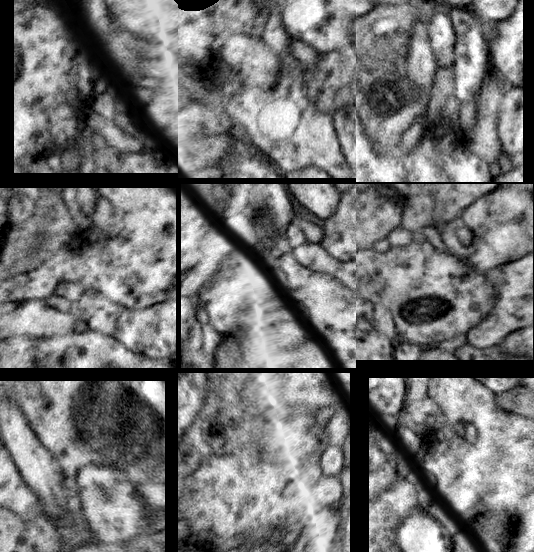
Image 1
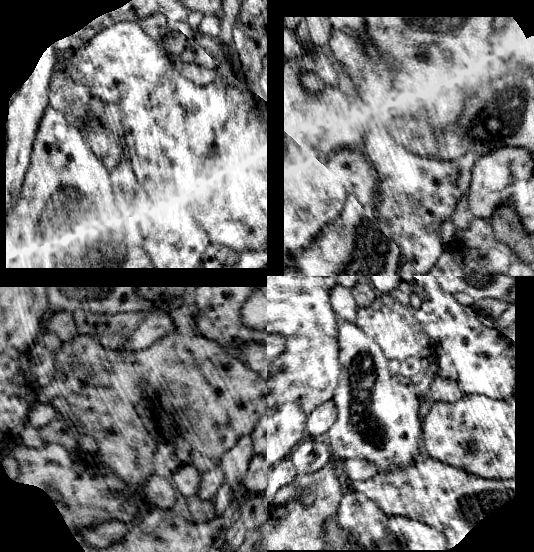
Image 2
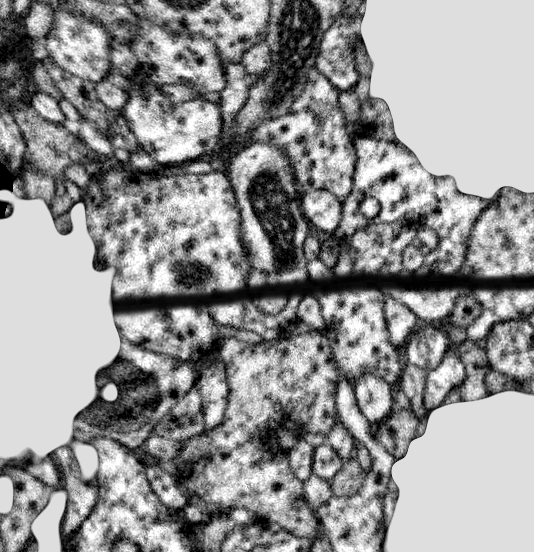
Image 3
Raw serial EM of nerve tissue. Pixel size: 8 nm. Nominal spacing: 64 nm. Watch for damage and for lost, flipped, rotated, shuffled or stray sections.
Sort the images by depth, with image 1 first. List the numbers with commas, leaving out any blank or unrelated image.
1, 2, 3

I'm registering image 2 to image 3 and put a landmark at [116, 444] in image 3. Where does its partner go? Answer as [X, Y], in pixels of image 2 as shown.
[40, 293]

